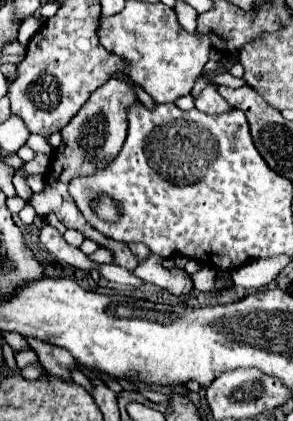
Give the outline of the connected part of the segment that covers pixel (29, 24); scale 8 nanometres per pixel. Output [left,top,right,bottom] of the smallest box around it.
[18,17,42,45]

